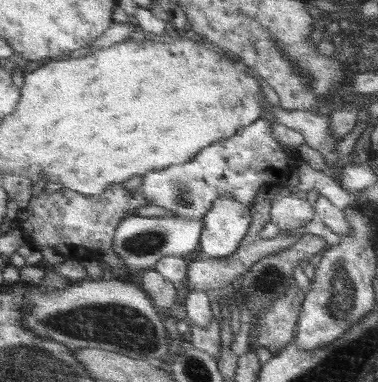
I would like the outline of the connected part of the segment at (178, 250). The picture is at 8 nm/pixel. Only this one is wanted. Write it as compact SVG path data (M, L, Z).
M134 215L126 217L120 222L113 234L112 252L124 262L125 267L120 269L120 278L127 279L130 270L152 268L162 258L168 255L183 257L196 248L201 235L201 220L190 220L174 216L143 217Z

